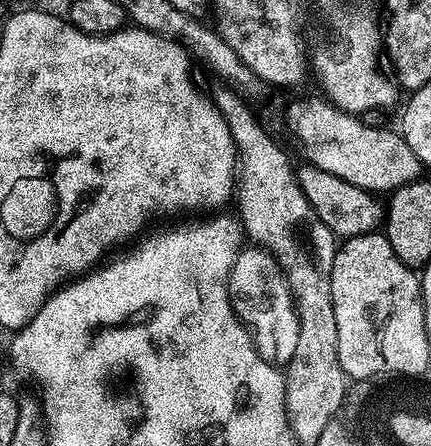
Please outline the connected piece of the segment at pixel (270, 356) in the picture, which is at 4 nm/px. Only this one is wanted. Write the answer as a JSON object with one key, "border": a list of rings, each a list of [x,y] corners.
{"border":[[[258,244],[244,245],[231,269],[230,277],[227,278],[227,290],[231,293],[231,304],[235,307],[235,313],[243,319],[251,331],[259,355],[267,362],[276,364],[290,362],[293,352],[297,348],[299,313],[295,308],[295,295],[290,283],[287,282],[287,276],[278,258],[270,250],[264,249]]]}

